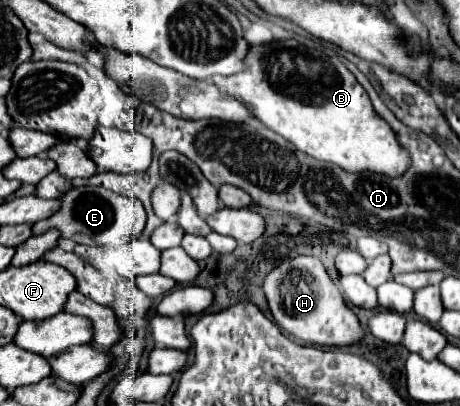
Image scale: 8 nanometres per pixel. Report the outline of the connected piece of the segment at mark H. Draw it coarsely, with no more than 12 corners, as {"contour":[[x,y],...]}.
{"contour":[[318,257],[264,277],[276,323],[304,343],[362,337]]}

